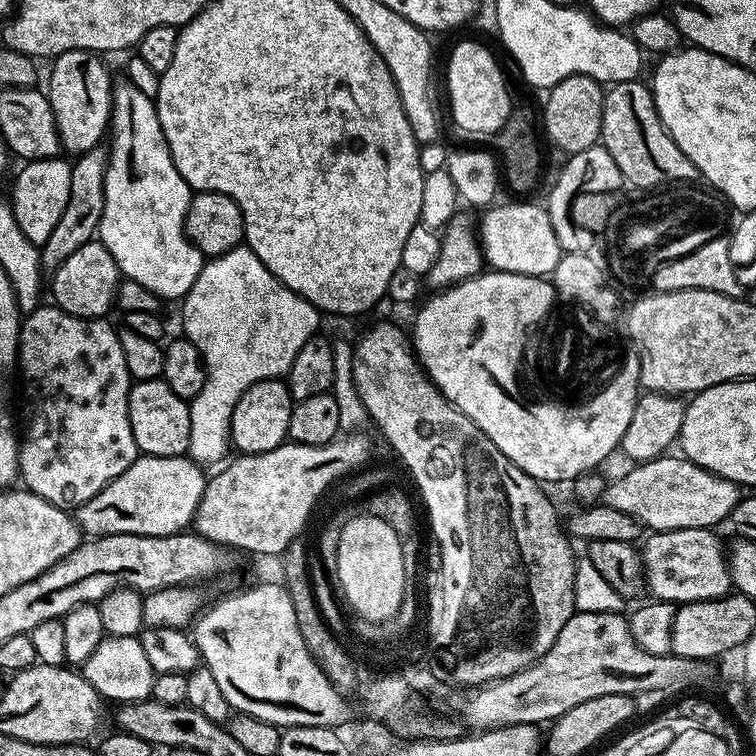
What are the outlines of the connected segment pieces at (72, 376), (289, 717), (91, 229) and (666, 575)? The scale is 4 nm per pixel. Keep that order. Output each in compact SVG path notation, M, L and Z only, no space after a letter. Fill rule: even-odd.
M41 306L23 317L20 325L20 351L18 353L18 368L24 371L24 388L28 391L28 425L24 428L24 436L20 440L20 470L19 479L24 479L23 487L33 492L38 498L50 502L54 506L65 510L75 510L82 507L94 494L98 494L118 474L122 474L130 467L138 455L134 442L134 430L130 430L130 410L128 409L128 395L133 386L132 375L126 370L126 357L122 355L120 333L108 325L107 319L87 320L78 318L74 314L66 314L55 306Z
M259 582L245 592L232 592L221 598L217 604L209 603L195 617L191 638L200 652L203 667L214 674L214 679L226 694L229 709L237 713L245 712L254 718L262 718L271 724L277 724L282 730L294 726L318 726L331 728L345 723L349 702L336 689L319 668L306 648L306 642L298 630L298 621L283 583Z
M99 146L88 152L79 153L71 161L70 202L66 202L66 210L62 218L58 218L58 226L54 226L50 238L40 248L40 267L51 274L74 254L86 242L97 239L102 222L102 208L106 206L106 170L108 169L108 148Z
M683 528L669 532L652 532L649 540L643 541L639 549L641 562L644 566L644 582L647 591L653 592L655 599L673 606L692 604L703 600L717 600L733 591L732 569L728 567L728 552L720 545L717 533L711 528Z

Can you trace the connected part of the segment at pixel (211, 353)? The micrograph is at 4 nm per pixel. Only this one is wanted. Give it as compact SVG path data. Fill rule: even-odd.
M247 246L231 248L231 250L226 254L211 257L211 259L202 266L202 270L198 274L194 286L190 286L188 293L183 296L181 312L182 318L184 319L182 327L183 335L190 342L194 342L194 346L198 346L198 350L202 355L204 355L204 369L208 371L206 386L202 386L201 392L192 399L188 406L188 409L190 410L190 446L188 447L187 455L201 466L209 466L208 464L216 463L216 465L219 465L221 461L229 455L227 452L230 452L230 441L232 439L230 422L232 421L234 406L238 402L238 398L242 398L242 394L247 390L247 388L254 386L258 382L287 377L290 366L298 354L298 350L302 350L302 346L306 346L306 342L312 339L313 336L317 335L319 328L316 327L319 326L322 316L313 304L306 302L306 298L302 298L294 290L287 288L287 286L285 286L285 284L283 284L283 282L278 278L274 278L274 274L270 274L270 270L266 270L266 266L262 266L258 254L251 252Z

